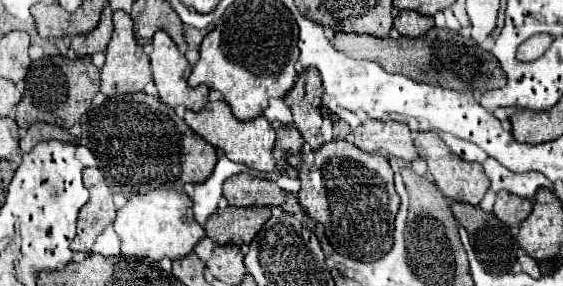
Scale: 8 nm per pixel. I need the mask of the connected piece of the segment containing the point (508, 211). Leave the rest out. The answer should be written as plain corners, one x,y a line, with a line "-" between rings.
498,192
496,204
494,204
494,216
504,222
506,226
518,226
522,220
528,218
532,212
532,202
524,198
514,198
514,194

